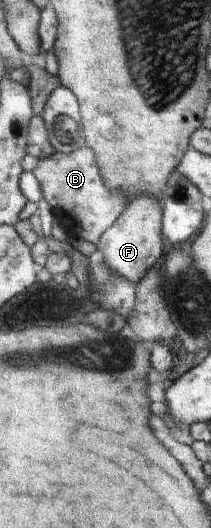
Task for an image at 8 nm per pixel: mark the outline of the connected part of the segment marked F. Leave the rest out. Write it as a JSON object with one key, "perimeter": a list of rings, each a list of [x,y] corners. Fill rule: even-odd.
{"perimeter":[[[138,195],[125,206],[122,214],[109,226],[98,239],[97,250],[102,253],[103,261],[118,274],[124,275],[135,283],[146,276],[148,270],[162,256],[162,217],[163,206],[158,198]]]}

